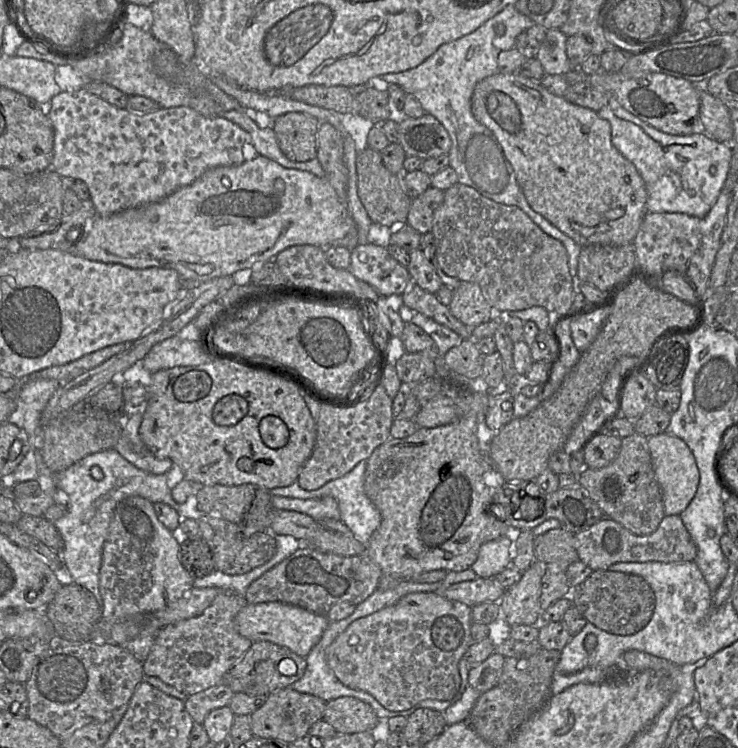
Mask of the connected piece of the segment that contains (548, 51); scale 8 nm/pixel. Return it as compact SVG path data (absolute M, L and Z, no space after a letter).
M559 28L546 31L545 40L536 55L546 74L565 75L573 69L566 53L567 39Z

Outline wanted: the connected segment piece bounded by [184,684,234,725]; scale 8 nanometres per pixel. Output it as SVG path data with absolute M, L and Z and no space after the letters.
M218 684L199 693L187 696L184 701L184 705L194 723L203 725L206 716L211 711L221 707L228 707L233 695L234 692L228 686L224 684Z

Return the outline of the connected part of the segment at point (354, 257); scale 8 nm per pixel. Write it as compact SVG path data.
M367 243L357 245L351 251L350 272L358 279L373 287L381 297L394 300L396 307L401 307L401 296L412 285L412 280L407 268L395 260L386 248Z

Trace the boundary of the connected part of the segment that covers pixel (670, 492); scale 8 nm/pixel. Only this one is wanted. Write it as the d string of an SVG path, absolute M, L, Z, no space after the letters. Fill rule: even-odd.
M667 432L647 438L656 480L662 491L664 513L679 515L689 505L699 484L699 470L695 457L688 445L680 438Z

